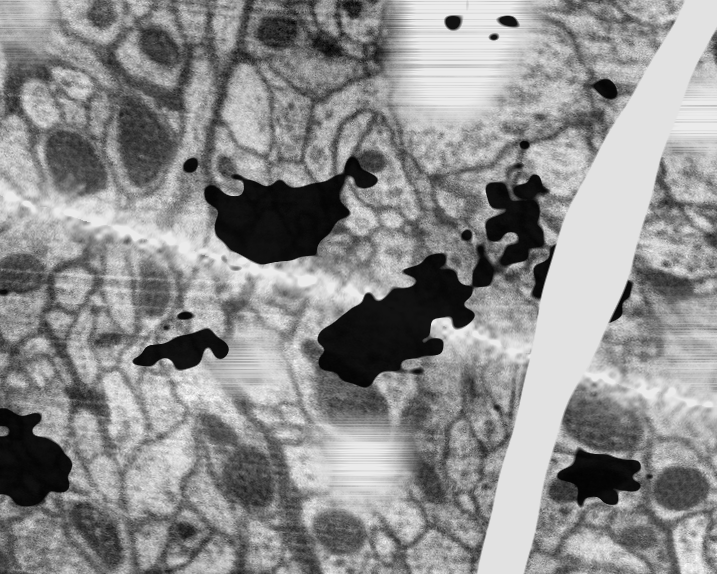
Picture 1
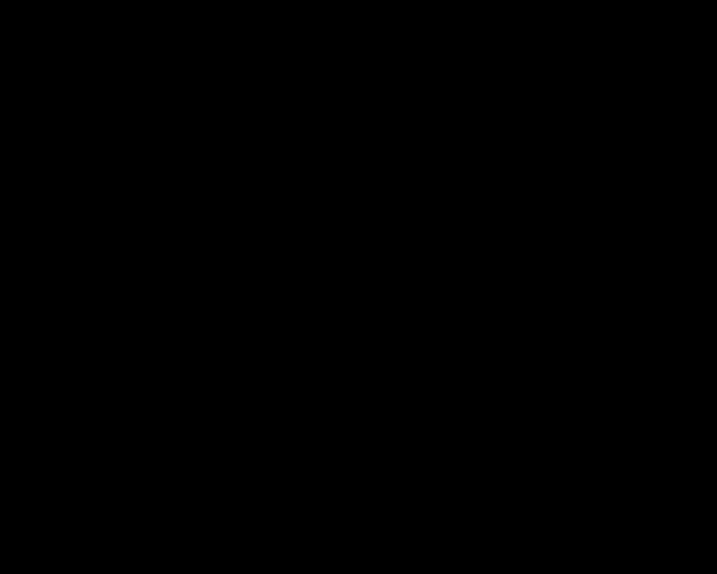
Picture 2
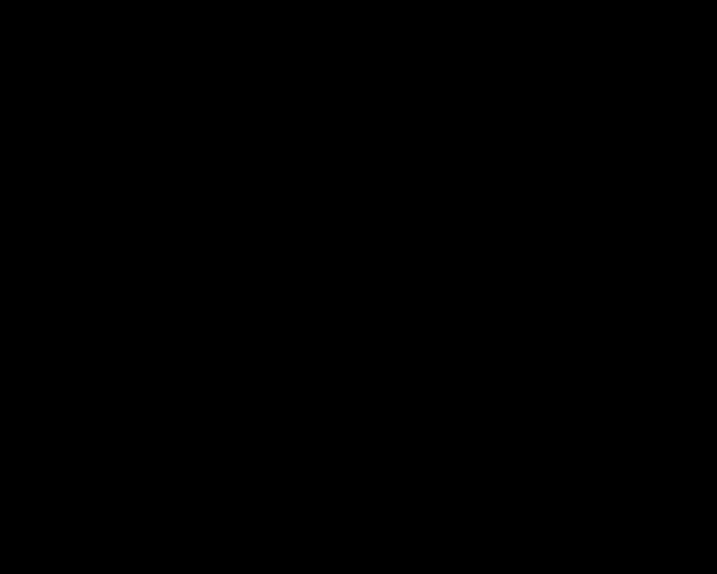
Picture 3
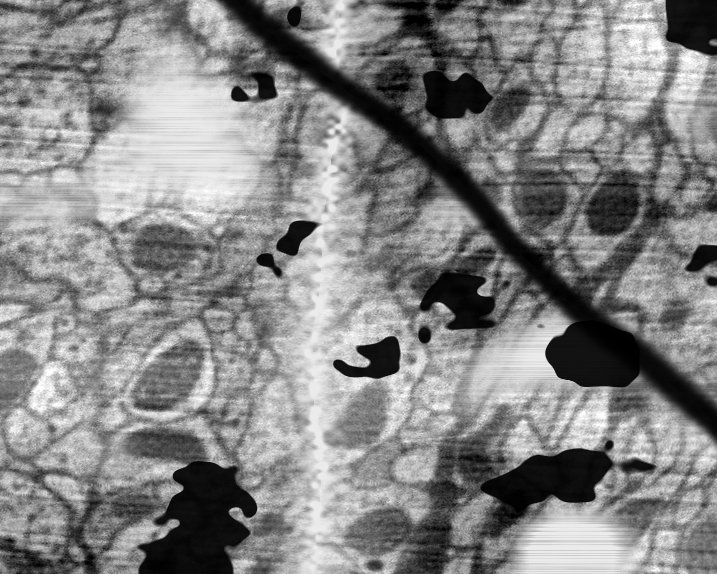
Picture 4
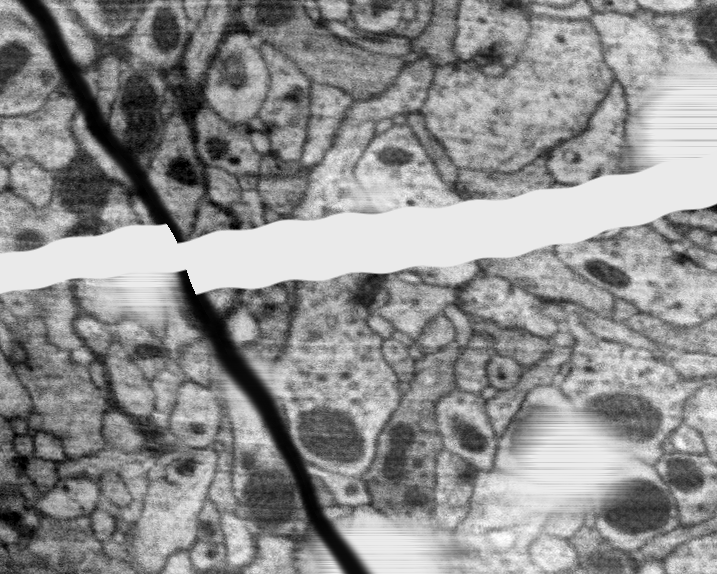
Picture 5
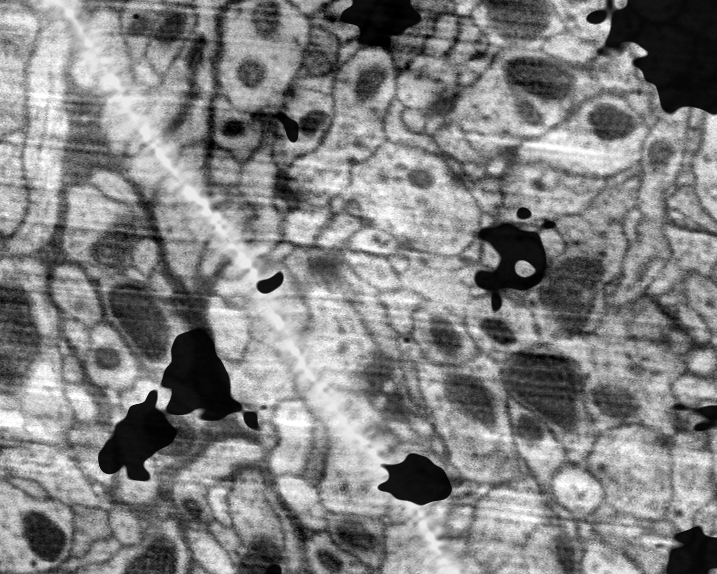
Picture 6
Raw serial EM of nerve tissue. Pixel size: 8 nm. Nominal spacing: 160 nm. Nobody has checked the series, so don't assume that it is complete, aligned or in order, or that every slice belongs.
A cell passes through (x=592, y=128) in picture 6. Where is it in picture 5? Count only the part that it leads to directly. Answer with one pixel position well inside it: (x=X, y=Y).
(x=594, y=158)

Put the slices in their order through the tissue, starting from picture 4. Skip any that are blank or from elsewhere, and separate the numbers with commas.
4, 1, 5, 6

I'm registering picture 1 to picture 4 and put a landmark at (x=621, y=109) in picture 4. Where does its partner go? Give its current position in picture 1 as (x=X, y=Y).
(x=47, y=72)

